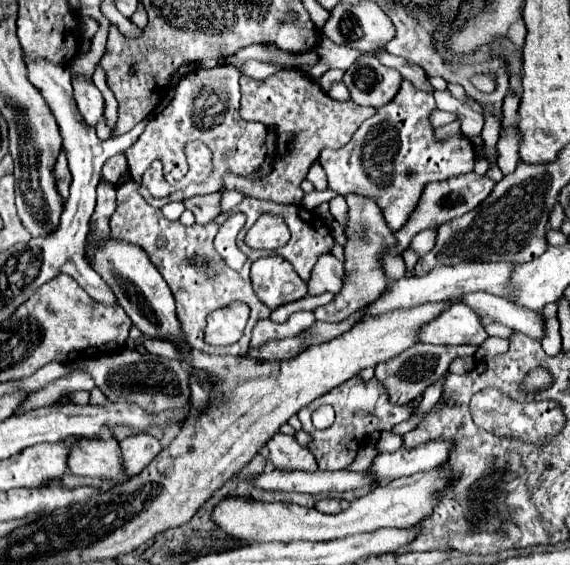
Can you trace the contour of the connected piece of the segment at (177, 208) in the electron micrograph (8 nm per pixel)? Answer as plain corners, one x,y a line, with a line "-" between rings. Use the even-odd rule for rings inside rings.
168,203
168,205
162,207
164,217
170,219
170,221
176,221
182,215
182,211
184,211
184,203

